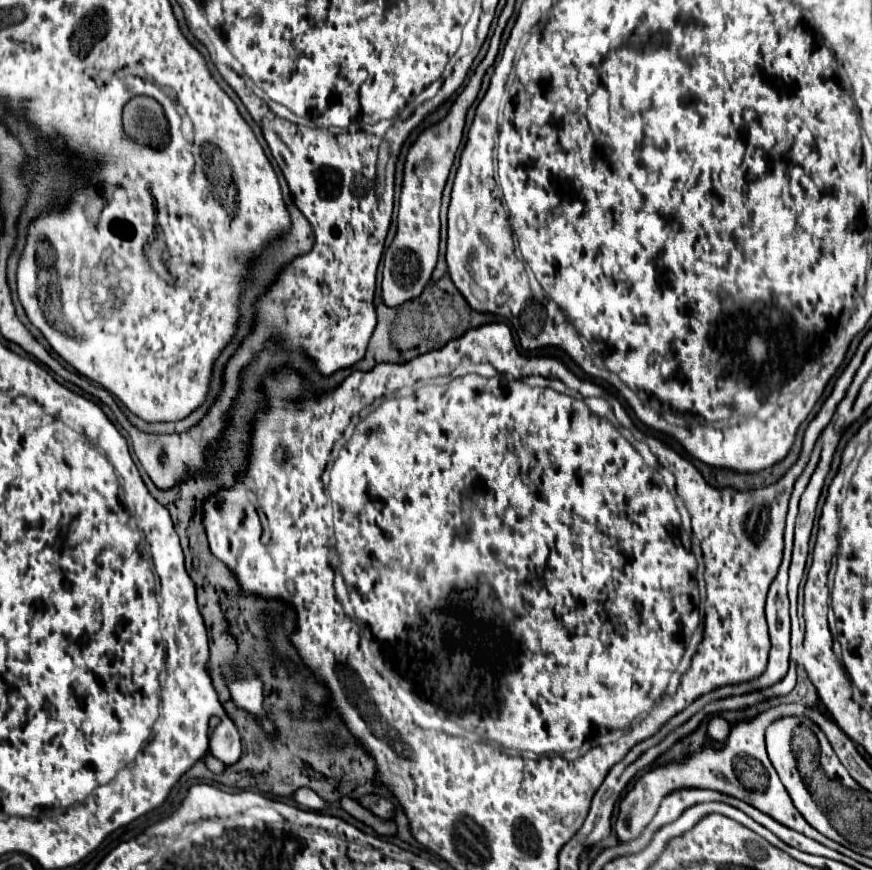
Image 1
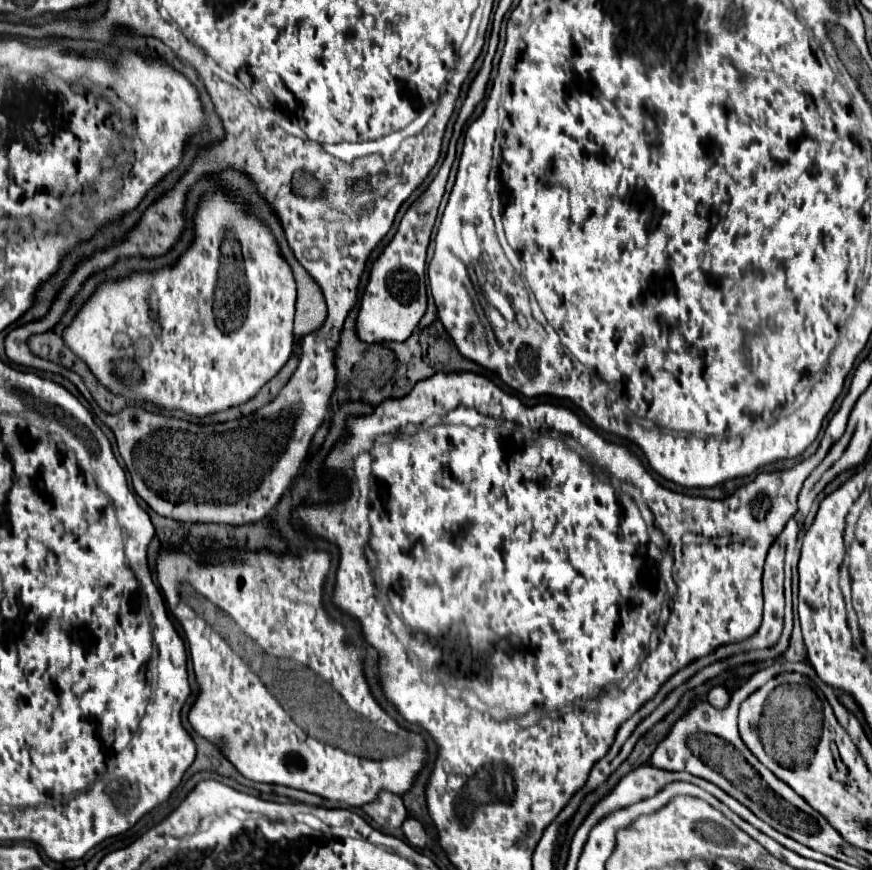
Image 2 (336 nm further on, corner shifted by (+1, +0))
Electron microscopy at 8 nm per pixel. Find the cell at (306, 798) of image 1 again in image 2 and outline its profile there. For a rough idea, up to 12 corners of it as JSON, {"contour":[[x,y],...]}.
{"contour":[[380,792],[360,806],[382,830],[398,830],[406,816],[398,794]]}

